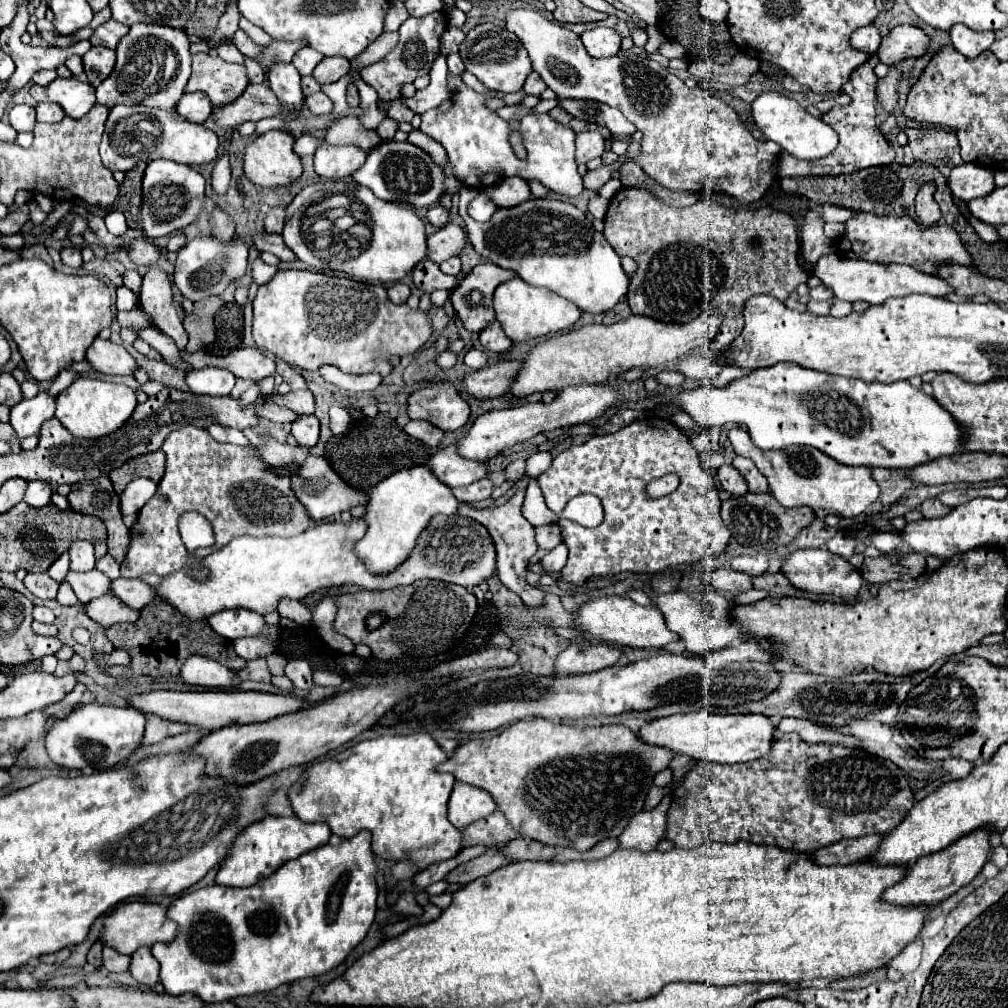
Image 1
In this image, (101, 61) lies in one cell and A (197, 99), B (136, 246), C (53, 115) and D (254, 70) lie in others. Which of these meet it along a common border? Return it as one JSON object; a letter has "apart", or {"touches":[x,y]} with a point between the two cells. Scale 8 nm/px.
{"A":"apart","B":"apart","C":"apart","D":"apart"}

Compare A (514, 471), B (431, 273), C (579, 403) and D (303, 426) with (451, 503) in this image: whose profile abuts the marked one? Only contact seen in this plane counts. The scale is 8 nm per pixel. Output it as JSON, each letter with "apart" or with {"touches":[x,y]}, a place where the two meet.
{"A":"apart","B":"apart","C":"apart","D":"apart"}

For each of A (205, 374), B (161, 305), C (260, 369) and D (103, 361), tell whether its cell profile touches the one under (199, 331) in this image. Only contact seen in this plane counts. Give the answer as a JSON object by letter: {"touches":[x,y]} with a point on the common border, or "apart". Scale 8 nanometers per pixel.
{"A":"apart","B":{"touches":[186,334]},"C":{"touches":[193,352]},"D":"apart"}

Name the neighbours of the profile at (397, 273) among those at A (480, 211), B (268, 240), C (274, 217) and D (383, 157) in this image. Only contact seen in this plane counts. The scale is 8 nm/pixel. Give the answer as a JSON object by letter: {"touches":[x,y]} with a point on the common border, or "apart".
{"A":"apart","B":{"touches":[287,246]},"C":{"touches":[284,221]},"D":{"touches":[375,195]}}

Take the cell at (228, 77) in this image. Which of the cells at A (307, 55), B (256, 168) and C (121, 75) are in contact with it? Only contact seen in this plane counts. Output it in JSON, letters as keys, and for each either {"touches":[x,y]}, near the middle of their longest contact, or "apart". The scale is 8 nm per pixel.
{"A":"apart","B":"apart","C":{"touches":[190,73]}}

